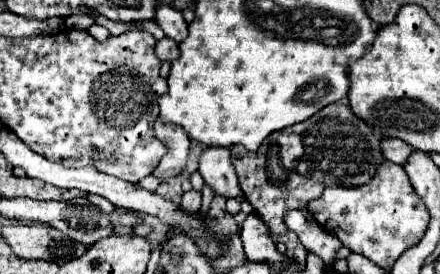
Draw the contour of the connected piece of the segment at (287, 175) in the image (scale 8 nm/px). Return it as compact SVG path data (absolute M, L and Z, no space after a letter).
M346 101L328 105L328 109L312 115L308 121L270 133L256 153L242 145L232 147L232 165L240 189L274 235L284 235L288 231L282 223L286 211L306 207L308 201L320 197L320 193L330 185L364 185L372 179L382 161L380 139L372 133L366 121L354 115Z

